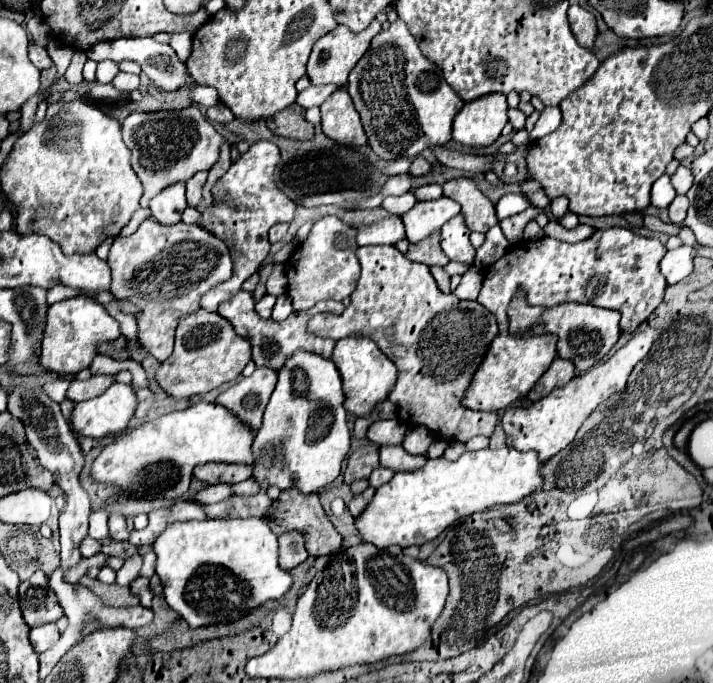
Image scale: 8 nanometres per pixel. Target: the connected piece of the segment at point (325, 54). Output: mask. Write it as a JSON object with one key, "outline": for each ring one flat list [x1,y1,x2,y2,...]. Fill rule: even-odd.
{"outline":[[374,20,366,30,354,34,350,32,346,26,338,26,336,30,328,32,326,36,322,36,310,54,308,60,308,76,314,84,336,84,336,86,344,86,348,80,350,70,356,66,356,62,364,56,364,52,368,50,372,38,382,30,382,24,378,20]]}

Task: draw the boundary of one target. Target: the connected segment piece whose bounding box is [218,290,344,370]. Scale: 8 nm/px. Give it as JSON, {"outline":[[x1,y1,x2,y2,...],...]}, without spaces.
{"outline":[[240,290,234,298,222,302,218,306,218,314,222,318,226,318,234,330,246,338,250,344,252,344,252,354,254,354,254,362,256,366,268,366,272,370,278,370,296,350,308,350,308,352,314,352,314,354,320,354,324,358,330,358,332,356,332,350,334,350,334,340,330,338,320,338,312,332,308,332,308,320,314,316,314,314,320,314,320,312,332,312,332,314,340,314,344,310,344,304,342,302,336,302,336,300,324,300,324,302,318,302,314,308,310,310,302,310,302,312,292,312,284,322,274,322,272,318,270,320,264,320,256,314,254,310,254,298,250,292,244,292]]}

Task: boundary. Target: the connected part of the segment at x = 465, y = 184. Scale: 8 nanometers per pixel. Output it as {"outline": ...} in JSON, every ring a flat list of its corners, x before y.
{"outline":[[454,178,444,182,444,196,456,200,462,206,462,214,466,216,466,224,474,232,488,232,500,220,496,216,494,204,478,190,472,178]]}

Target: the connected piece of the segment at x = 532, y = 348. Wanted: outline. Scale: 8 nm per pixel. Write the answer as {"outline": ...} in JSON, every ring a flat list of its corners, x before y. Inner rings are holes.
{"outline":[[498,334,490,346,484,362,480,362,476,374,472,376,472,386,464,392,464,406,472,410,502,410,510,406,514,400,524,398,538,378,548,370,550,362,556,358,556,336,540,334,540,336,514,336,514,334]]}

